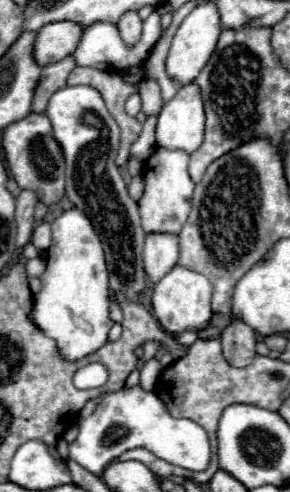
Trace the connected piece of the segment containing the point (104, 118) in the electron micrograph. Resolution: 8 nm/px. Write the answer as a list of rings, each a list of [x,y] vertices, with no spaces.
[[[87,85],[63,87],[63,89],[55,91],[55,95],[51,95],[51,99],[49,99],[49,107],[47,107],[45,115],[51,119],[55,139],[59,139],[59,145],[63,149],[65,177],[67,177],[65,179],[65,195],[77,209],[87,213],[87,217],[91,219],[95,231],[99,233],[99,237],[103,241],[111,291],[123,291],[131,301],[139,301],[141,291],[145,287],[145,271],[143,271],[143,261],[141,261],[145,233],[141,227],[137,203],[129,197],[127,185],[115,165],[115,157],[119,151],[119,127],[117,127],[115,119],[109,115],[99,91],[95,91],[93,87],[87,87]]]

